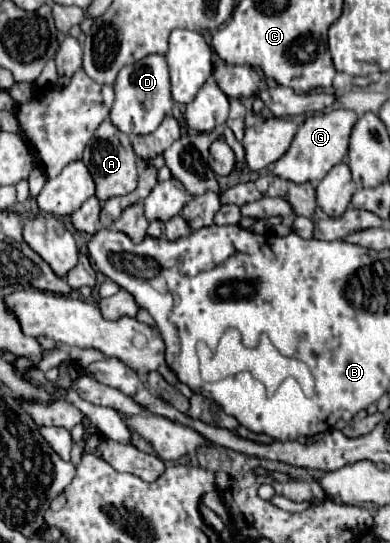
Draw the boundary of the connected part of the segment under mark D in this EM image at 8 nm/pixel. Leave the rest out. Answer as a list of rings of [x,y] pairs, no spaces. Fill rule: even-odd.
[[[145,56],[143,60],[133,62],[119,72],[115,80],[115,102],[111,106],[111,122],[123,134],[151,134],[171,112],[171,108],[173,100],[169,90],[169,70],[165,56]]]

